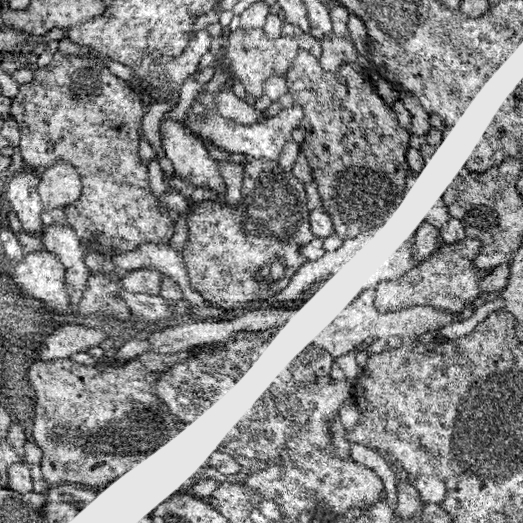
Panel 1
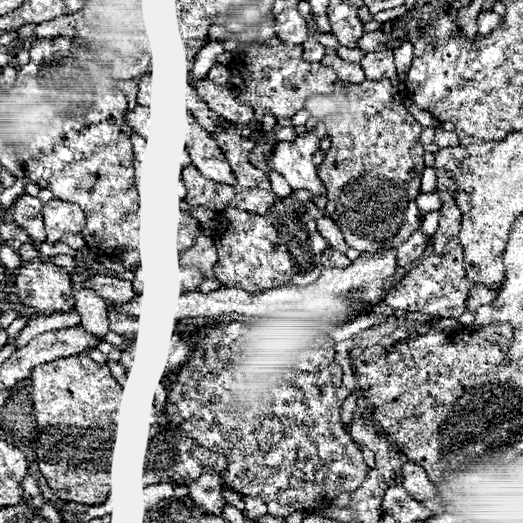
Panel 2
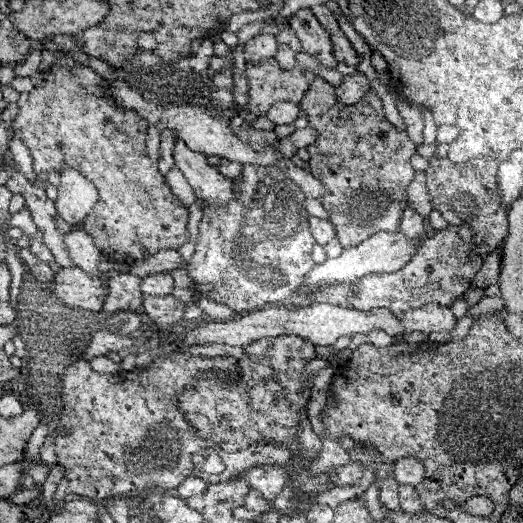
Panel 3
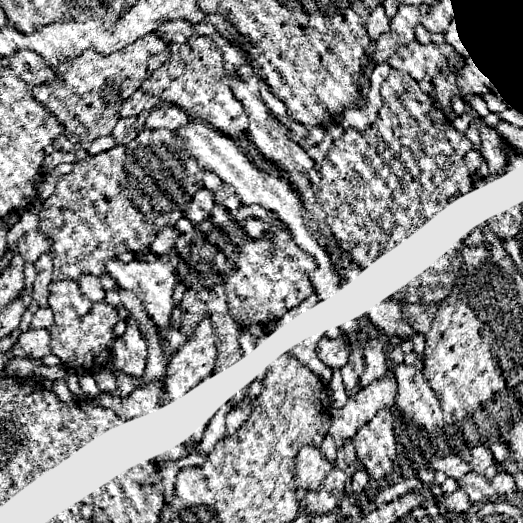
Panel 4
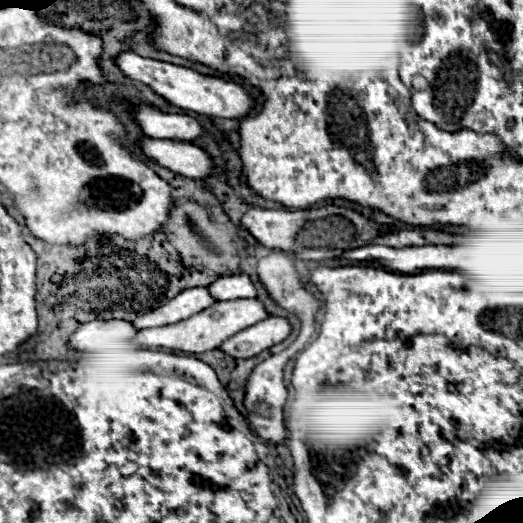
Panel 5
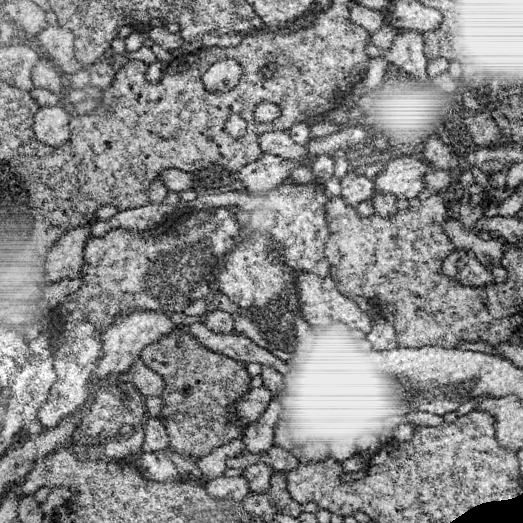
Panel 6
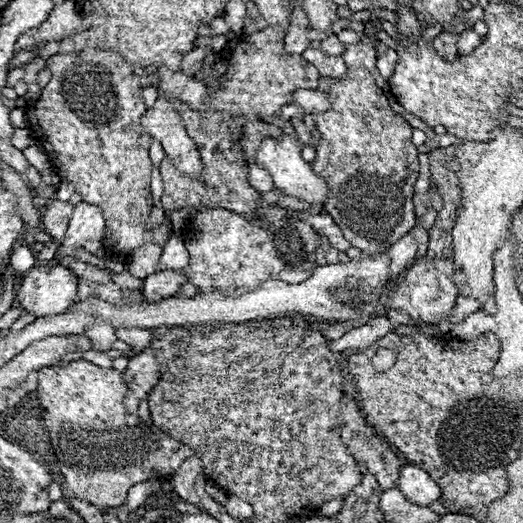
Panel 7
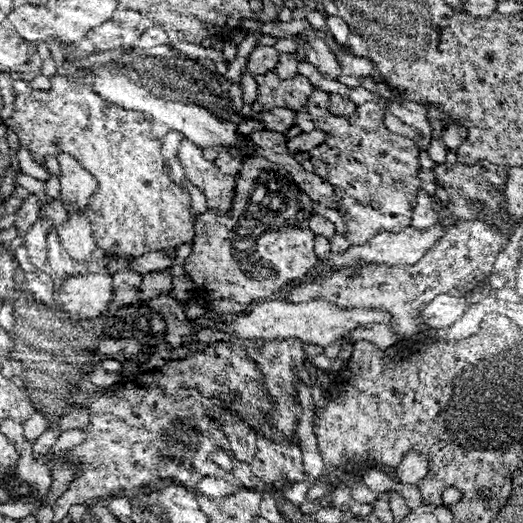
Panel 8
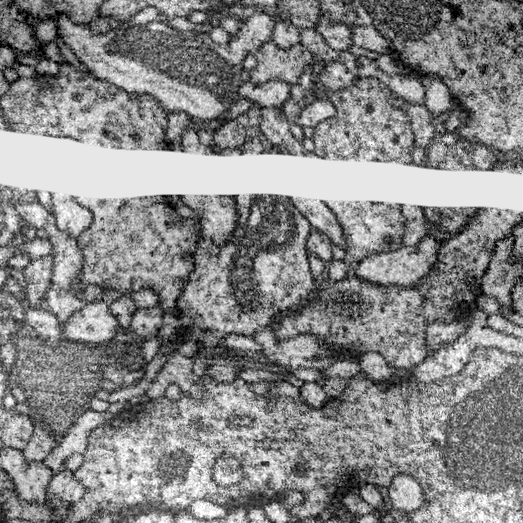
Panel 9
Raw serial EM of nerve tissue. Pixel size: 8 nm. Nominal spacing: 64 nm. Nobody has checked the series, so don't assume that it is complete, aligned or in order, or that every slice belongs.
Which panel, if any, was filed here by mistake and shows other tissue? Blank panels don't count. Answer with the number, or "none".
5

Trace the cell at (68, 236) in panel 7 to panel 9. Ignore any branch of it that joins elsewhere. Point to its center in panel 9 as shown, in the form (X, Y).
(70, 218)

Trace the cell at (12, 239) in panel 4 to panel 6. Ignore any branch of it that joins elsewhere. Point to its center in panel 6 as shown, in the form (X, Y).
(289, 231)

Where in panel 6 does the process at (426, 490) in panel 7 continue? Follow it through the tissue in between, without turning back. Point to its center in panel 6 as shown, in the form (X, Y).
(49, 125)

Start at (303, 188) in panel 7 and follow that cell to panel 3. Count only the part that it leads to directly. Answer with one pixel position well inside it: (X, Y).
(177, 96)

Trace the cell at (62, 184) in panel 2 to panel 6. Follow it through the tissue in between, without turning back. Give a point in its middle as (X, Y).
(394, 261)

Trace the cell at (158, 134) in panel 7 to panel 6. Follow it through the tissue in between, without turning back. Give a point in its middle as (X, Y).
(319, 304)

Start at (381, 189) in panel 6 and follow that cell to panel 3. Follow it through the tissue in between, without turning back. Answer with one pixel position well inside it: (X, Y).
(86, 293)

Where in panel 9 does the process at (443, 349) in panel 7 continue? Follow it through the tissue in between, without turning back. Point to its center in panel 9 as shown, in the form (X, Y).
(472, 445)

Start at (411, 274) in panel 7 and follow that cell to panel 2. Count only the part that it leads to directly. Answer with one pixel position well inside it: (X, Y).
(438, 286)

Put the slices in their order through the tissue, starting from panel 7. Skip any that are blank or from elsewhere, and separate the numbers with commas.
7, 2, 4, 1, 3, 8, 9, 6

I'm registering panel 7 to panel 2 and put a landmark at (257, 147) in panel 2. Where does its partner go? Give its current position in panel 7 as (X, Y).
(235, 143)

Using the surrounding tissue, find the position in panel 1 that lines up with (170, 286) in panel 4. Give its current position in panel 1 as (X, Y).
(259, 160)

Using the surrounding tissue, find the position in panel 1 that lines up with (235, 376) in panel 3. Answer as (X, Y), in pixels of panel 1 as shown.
(228, 369)

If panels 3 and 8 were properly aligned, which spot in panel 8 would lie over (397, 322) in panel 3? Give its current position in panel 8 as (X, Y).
(399, 317)

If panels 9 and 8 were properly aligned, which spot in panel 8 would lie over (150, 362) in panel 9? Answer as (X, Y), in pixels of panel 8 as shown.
(158, 329)

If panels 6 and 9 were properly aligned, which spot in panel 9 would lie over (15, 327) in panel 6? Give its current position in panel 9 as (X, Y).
(513, 310)

